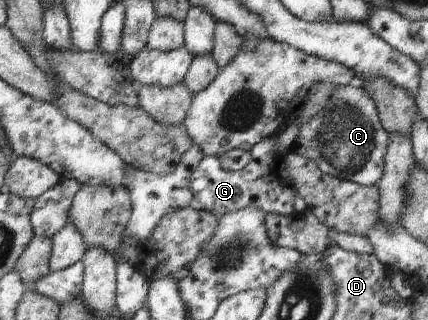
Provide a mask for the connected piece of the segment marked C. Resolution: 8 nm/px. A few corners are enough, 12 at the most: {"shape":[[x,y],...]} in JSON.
{"shape":[[335,88],[291,149],[322,173],[368,187],[389,139],[374,101]]}

